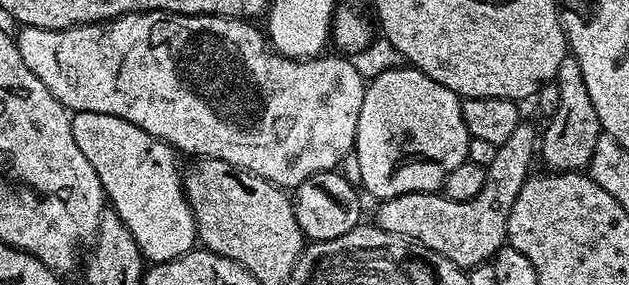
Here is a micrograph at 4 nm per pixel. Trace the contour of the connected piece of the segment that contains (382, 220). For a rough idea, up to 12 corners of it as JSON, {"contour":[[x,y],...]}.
{"contour":[[521,121],[469,201],[418,191],[382,200],[374,226],[470,269],[507,243],[537,159]]}

